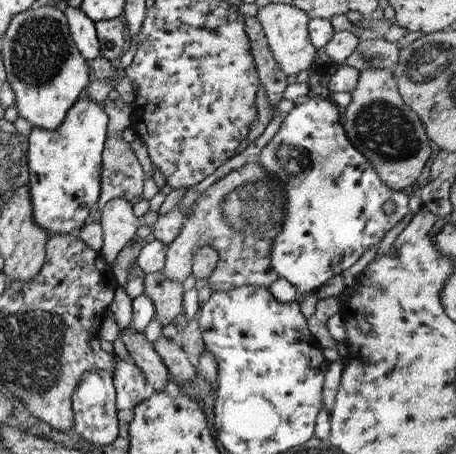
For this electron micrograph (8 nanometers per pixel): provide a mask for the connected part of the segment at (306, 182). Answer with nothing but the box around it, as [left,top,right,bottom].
[253,95,409,294]

